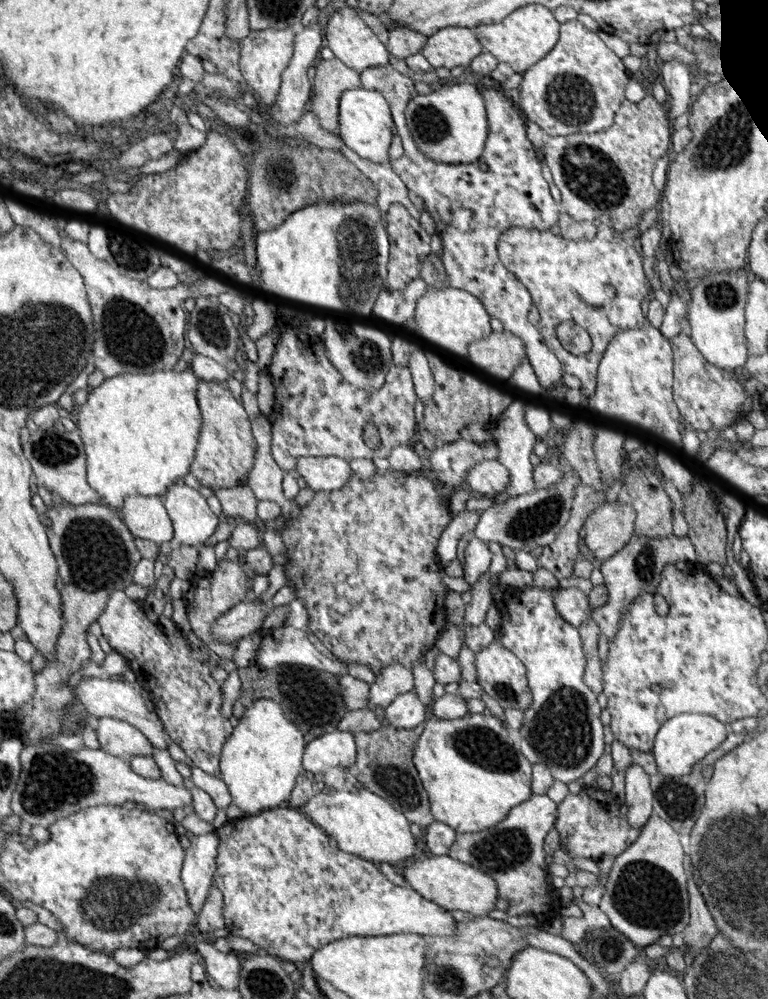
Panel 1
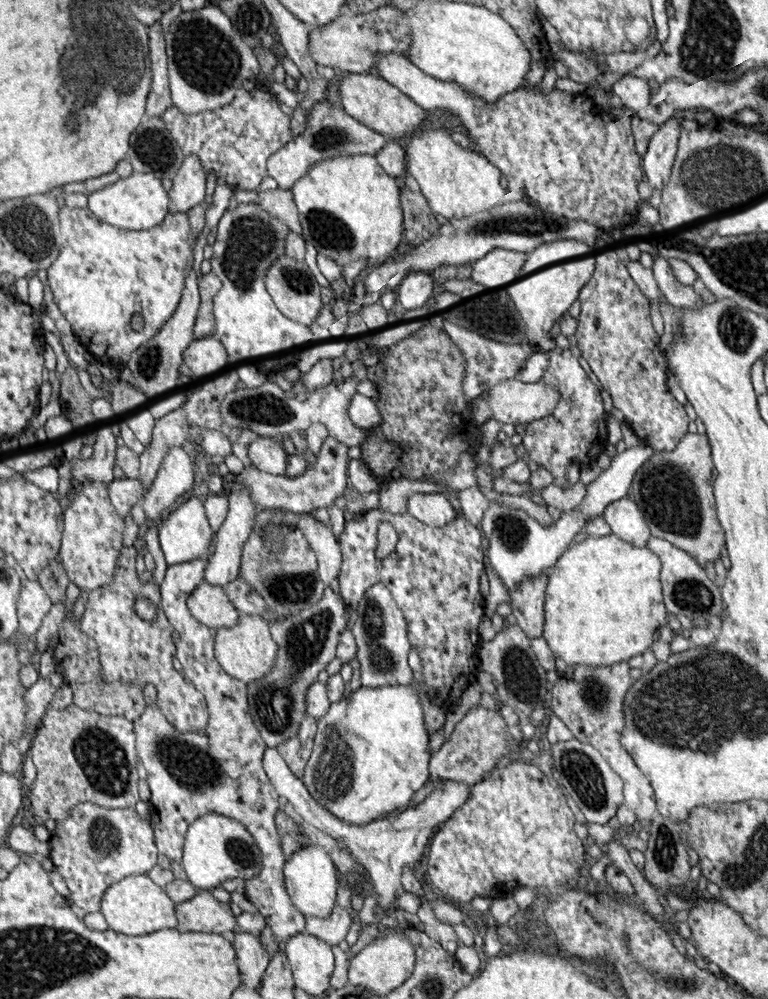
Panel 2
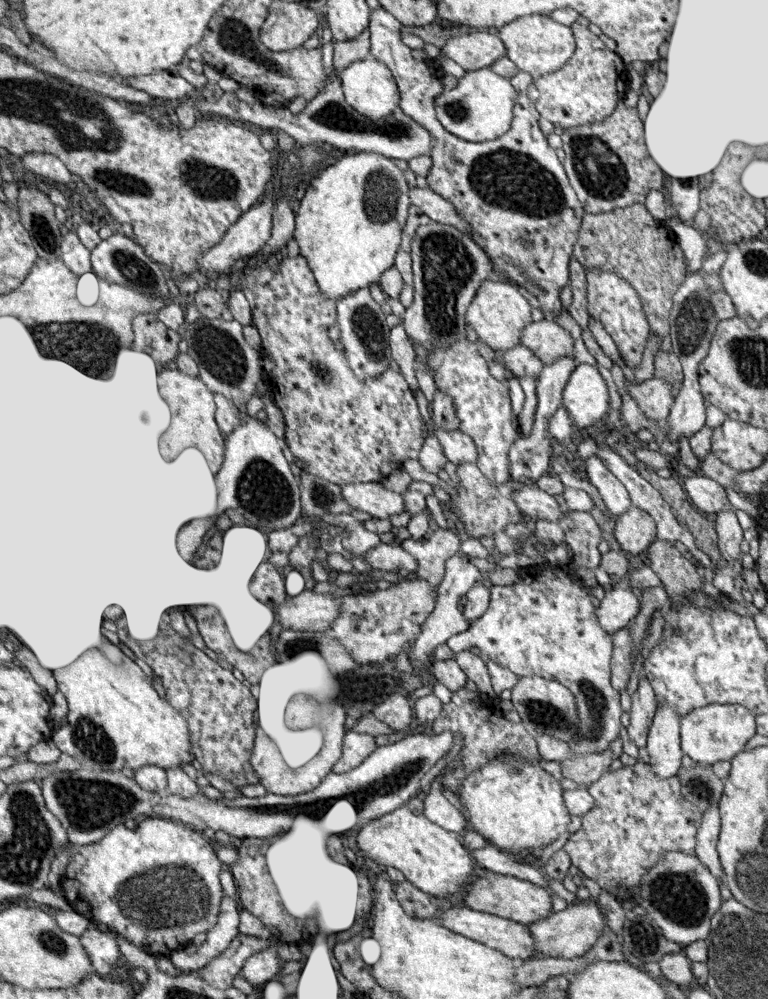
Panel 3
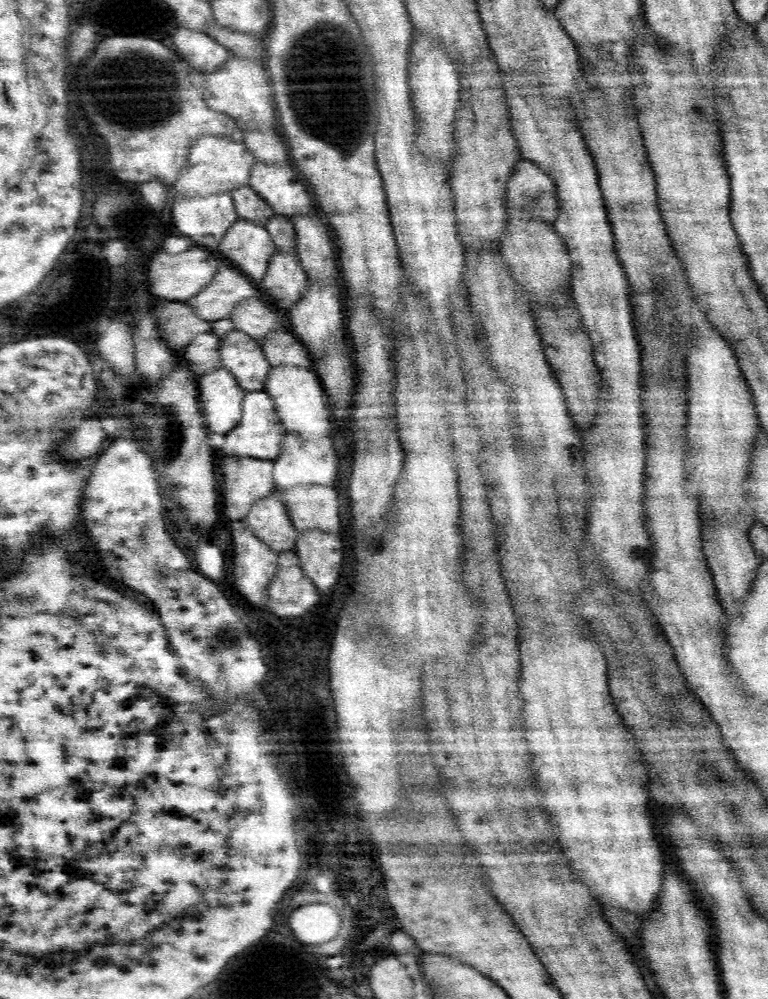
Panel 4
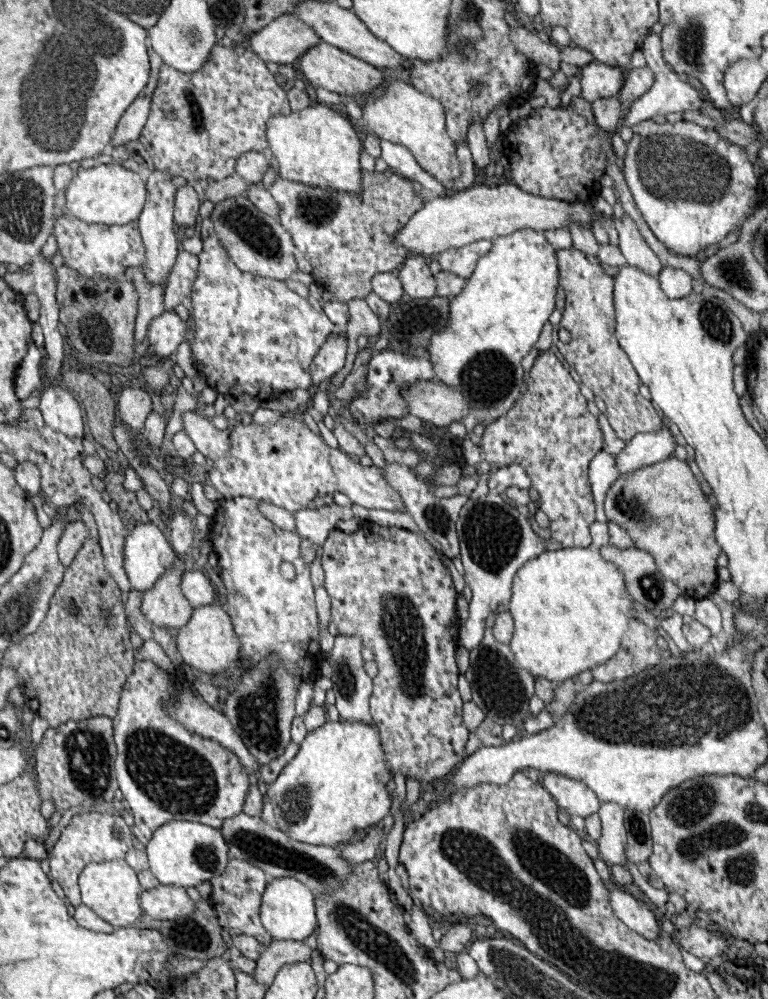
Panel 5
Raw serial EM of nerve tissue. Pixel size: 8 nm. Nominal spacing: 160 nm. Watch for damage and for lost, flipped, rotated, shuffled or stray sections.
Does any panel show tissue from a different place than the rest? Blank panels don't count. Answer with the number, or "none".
4

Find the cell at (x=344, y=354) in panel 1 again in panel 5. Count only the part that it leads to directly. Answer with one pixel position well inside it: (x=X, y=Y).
(x=353, y=689)

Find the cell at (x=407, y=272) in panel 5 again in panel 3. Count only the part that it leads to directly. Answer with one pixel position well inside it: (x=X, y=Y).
(x=394, y=711)

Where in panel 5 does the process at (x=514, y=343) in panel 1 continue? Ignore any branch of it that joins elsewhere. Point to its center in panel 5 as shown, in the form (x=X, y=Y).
(x=166, y=605)

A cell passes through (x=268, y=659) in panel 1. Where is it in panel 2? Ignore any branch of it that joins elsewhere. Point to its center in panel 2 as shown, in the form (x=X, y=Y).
(x=489, y=362)

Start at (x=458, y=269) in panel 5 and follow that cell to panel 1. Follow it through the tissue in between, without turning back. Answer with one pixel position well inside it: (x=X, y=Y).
(x=337, y=749)

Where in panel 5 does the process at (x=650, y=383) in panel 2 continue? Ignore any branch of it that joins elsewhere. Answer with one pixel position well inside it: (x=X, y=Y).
(x=589, y=315)

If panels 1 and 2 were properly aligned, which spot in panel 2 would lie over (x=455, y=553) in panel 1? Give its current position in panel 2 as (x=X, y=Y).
(x=339, y=404)

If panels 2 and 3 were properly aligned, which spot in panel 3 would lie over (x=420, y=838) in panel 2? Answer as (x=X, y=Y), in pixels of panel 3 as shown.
(x=269, y=172)

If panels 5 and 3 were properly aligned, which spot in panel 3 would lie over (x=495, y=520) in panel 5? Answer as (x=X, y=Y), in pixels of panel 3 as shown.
(x=271, y=507)

